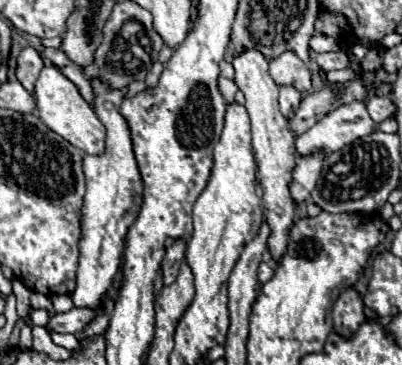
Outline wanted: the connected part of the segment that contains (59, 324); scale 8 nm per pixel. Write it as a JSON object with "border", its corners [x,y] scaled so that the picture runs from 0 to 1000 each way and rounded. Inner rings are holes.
{"border":[[[179,844],[174,855],[159,860],[134,860],[119,888],[114,904],[129,910],[169,910],[169,915],[204,915],[214,904],[214,893],[239,871],[244,860],[229,860],[229,849],[199,849],[199,844]]]}

